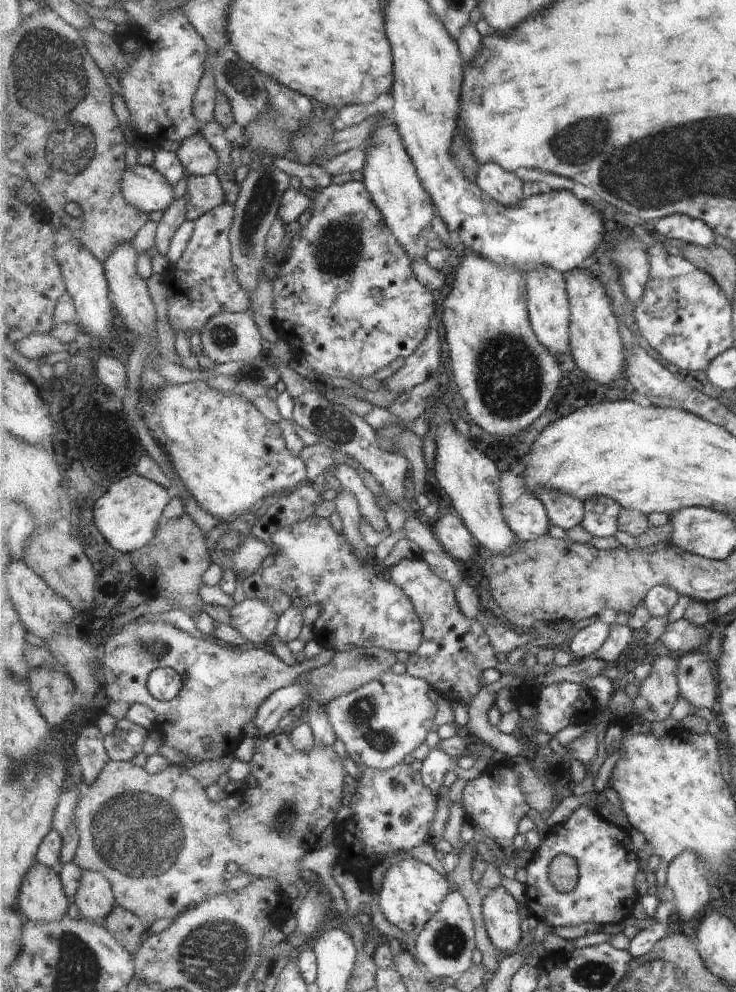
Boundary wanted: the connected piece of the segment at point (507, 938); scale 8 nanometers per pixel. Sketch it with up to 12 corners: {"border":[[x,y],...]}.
{"border":[[505,888],[484,893],[484,923],[506,956],[519,949],[523,905]]}

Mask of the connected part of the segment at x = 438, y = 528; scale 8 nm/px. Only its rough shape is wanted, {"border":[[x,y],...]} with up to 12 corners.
{"border":[[461,516],[433,520],[434,535],[461,561],[481,546]]}

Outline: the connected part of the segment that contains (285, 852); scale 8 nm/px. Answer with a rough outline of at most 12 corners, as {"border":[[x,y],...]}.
{"border":[[254,742],[218,803],[180,762],[83,784],[75,862],[146,928],[229,892],[289,897],[334,825],[333,747]]}

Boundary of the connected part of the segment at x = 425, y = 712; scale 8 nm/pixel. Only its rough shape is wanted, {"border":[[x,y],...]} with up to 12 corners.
{"border":[[393,674],[324,711],[356,765],[386,771],[433,730],[422,678]]}

